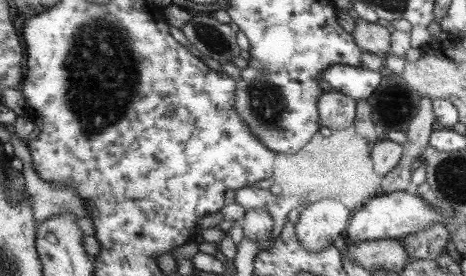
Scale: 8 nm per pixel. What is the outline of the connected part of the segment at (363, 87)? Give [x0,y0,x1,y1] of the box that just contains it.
[322,64,385,101]

